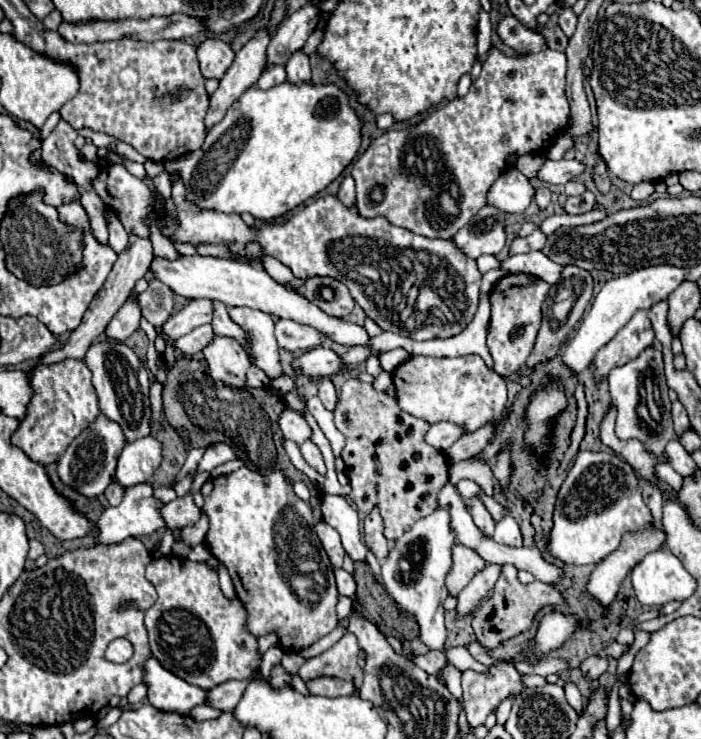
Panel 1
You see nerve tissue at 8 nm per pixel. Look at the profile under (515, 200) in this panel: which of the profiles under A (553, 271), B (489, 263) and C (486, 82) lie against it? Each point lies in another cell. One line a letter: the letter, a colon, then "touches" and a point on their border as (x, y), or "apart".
A: apart
B: apart
C: touches (493, 183)

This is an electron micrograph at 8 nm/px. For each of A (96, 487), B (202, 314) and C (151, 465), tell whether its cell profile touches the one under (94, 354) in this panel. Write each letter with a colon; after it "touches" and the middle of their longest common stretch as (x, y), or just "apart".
A: touches (117, 422)
B: apart
C: touches (139, 437)

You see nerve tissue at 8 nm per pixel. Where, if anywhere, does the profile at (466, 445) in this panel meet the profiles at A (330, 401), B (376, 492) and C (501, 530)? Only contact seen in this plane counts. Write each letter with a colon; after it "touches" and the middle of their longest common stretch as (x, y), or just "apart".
A: apart
B: touches (446, 458)
C: apart

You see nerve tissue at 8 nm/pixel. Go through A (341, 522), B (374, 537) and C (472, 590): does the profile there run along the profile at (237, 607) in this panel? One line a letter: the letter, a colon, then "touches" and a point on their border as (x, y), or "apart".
A: apart
B: apart
C: apart

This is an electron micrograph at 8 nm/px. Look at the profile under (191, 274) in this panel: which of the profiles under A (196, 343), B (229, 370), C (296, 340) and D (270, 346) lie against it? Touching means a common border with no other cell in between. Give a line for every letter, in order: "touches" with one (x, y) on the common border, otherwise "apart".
A: apart
B: apart
C: touches (306, 325)
D: touches (252, 308)

